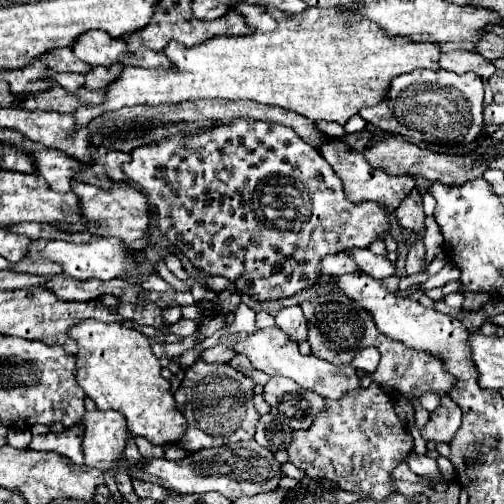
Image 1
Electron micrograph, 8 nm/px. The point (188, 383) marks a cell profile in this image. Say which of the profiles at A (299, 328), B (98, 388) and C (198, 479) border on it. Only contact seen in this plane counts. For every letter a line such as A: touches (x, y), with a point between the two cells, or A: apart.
A: apart
B: touches (183, 415)
C: touches (221, 445)

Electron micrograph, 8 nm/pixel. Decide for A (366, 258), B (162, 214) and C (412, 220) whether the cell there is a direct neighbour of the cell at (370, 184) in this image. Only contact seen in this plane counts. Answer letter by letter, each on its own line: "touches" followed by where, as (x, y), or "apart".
A: apart
B: touches (345, 190)
C: touches (404, 199)

